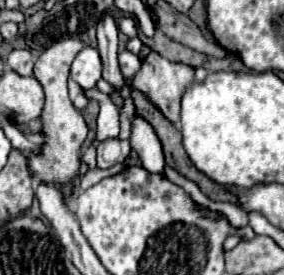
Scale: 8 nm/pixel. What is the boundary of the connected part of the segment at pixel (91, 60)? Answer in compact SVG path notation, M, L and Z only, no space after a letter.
M85 46L71 64L71 80L75 80L83 90L95 88L101 80L101 58L91 46Z

